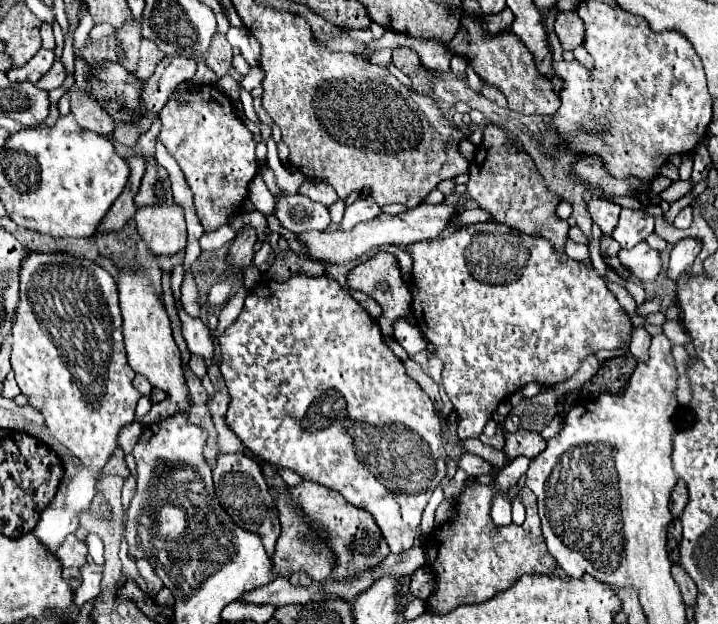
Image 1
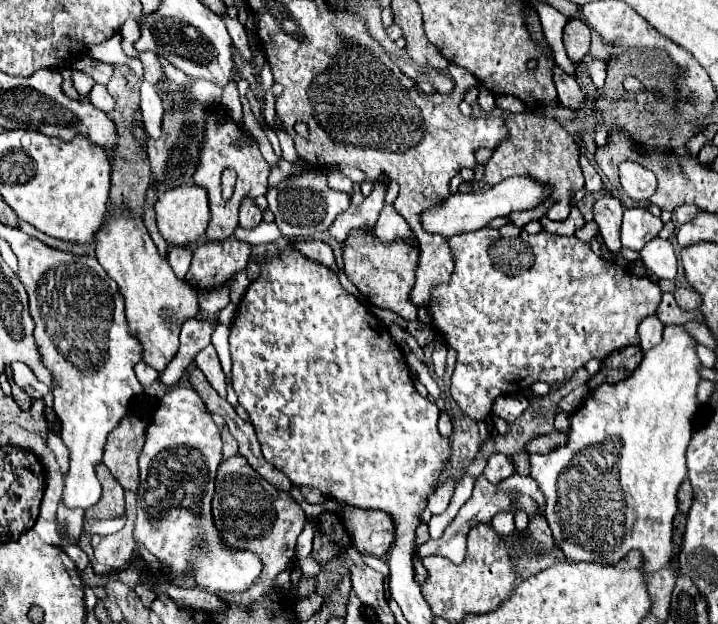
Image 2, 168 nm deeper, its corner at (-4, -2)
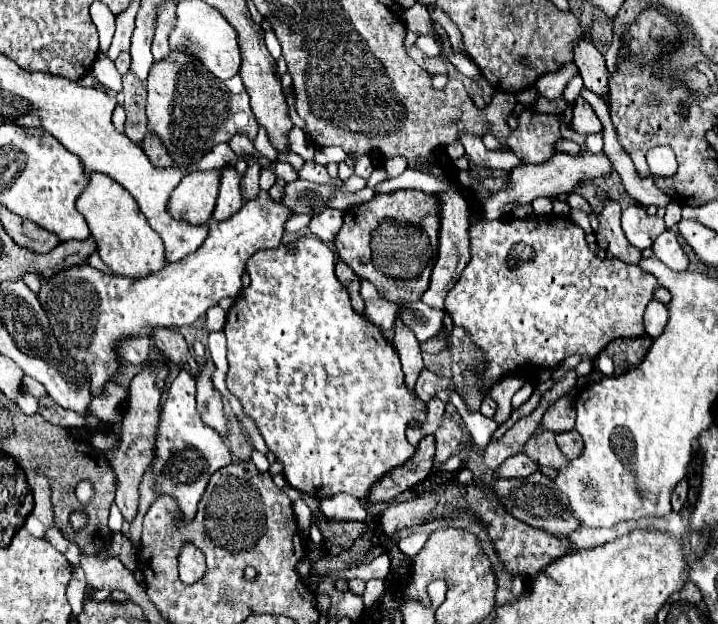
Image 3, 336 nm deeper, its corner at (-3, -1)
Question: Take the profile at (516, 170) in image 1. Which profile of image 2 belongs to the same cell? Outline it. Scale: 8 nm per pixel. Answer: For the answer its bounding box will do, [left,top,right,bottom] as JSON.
[484,112,584,220]

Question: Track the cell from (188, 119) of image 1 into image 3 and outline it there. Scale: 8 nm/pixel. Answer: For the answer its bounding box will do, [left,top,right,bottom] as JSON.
[213,165,243,221]

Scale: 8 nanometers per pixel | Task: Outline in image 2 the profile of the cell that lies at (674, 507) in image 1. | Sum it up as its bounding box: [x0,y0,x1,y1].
[678,480,692,514]

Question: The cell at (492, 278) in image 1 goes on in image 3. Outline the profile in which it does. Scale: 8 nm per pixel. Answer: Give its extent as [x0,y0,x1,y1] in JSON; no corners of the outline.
[445,215,659,393]

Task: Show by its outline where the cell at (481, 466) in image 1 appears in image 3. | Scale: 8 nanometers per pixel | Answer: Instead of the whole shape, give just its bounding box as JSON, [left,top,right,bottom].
[495,453,537,477]

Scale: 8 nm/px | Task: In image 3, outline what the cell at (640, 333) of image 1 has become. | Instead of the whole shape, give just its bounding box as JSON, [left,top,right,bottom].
[645,299,669,339]

